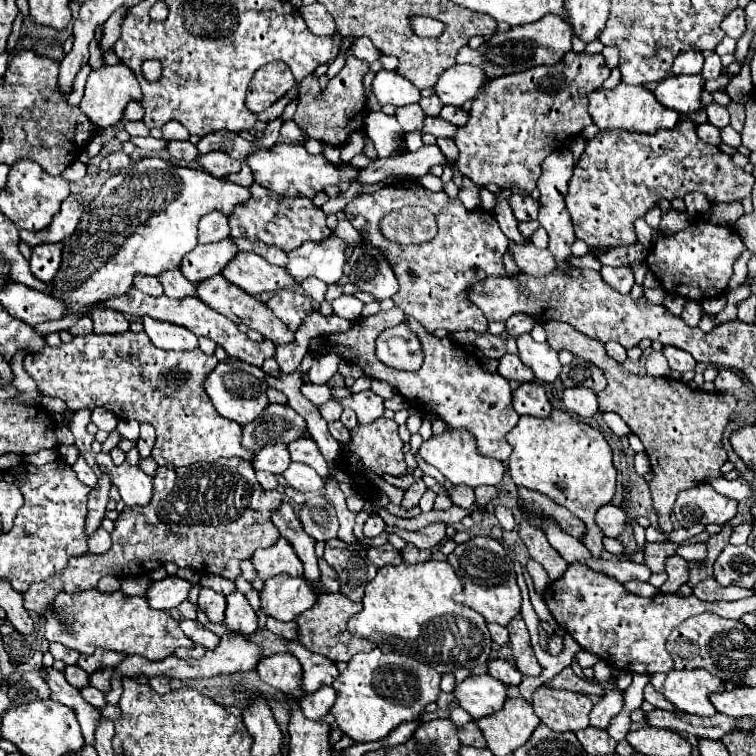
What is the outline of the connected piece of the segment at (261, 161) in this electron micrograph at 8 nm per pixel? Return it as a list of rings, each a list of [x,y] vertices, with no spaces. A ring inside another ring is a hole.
[[[274,144],[268,150],[258,150],[254,154],[250,154],[246,158],[248,166],[254,172],[254,180],[266,188],[272,188],[274,192],[282,194],[282,196],[306,196],[306,198],[314,198],[316,192],[320,192],[322,188],[330,186],[330,184],[340,184],[340,182],[354,182],[358,178],[358,170],[356,166],[352,166],[350,162],[340,162],[340,164],[332,164],[326,160],[324,154],[308,154],[308,150],[302,144]]]

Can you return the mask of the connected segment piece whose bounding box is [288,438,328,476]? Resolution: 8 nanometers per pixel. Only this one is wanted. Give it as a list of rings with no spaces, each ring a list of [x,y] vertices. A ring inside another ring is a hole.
[[[300,438],[292,444],[288,444],[290,456],[294,462],[304,462],[308,466],[312,466],[320,476],[328,474],[328,466],[326,460],[322,456],[322,452],[318,452],[318,444],[314,444],[312,438]]]

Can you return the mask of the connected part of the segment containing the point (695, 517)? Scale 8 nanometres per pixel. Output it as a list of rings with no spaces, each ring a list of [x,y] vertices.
[[[696,486],[678,494],[674,516],[680,526],[726,524],[738,514],[738,502],[720,496],[712,486]]]

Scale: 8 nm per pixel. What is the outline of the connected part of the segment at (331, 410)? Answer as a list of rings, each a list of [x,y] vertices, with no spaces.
[[[328,400],[326,404],[322,404],[320,406],[320,414],[322,414],[322,418],[330,424],[330,422],[336,422],[336,420],[340,420],[340,414],[342,414],[342,406],[336,402],[336,400]]]

